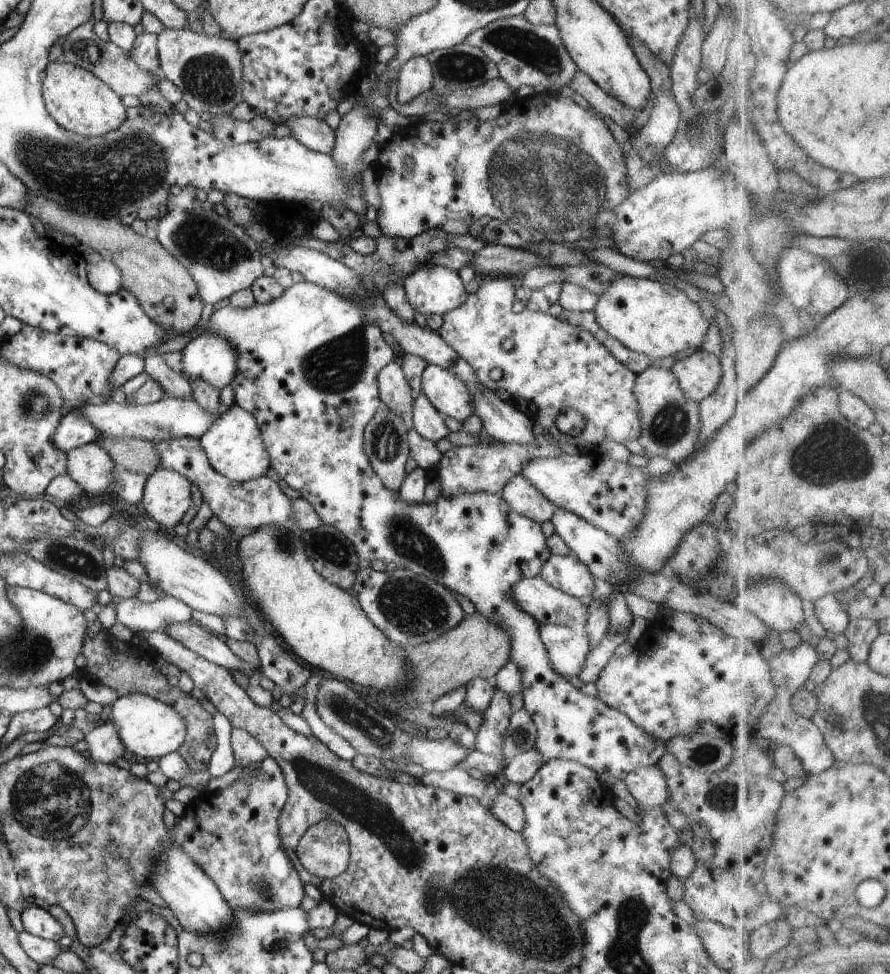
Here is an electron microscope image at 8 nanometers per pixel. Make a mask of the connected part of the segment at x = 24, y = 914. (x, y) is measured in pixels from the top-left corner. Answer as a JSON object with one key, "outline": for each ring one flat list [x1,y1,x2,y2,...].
{"outline":[[33,906,21,911,21,920,24,931,34,936,59,942,65,935,62,924,42,907]]}

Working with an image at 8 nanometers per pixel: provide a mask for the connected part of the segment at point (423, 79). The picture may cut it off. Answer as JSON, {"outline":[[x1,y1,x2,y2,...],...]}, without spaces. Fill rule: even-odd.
{"outline":[[416,56,416,58,410,58,408,62,404,62,397,74,397,81,394,97,400,104,410,102,413,98,431,90,434,75,428,58]]}

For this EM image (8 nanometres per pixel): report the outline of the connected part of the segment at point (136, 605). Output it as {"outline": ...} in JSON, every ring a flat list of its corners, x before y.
{"outline":[[107,590,100,591,94,611,99,612,110,604,116,610,115,620,132,633,160,631,170,622,190,621,192,618,192,608,172,596,146,603,137,597,117,600]]}

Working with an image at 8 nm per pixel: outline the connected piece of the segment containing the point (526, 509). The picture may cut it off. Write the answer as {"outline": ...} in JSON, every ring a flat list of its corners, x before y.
{"outline":[[516,474,502,489,502,498,512,510,527,516,538,524,551,520,556,512,552,504,535,486,522,474]]}

